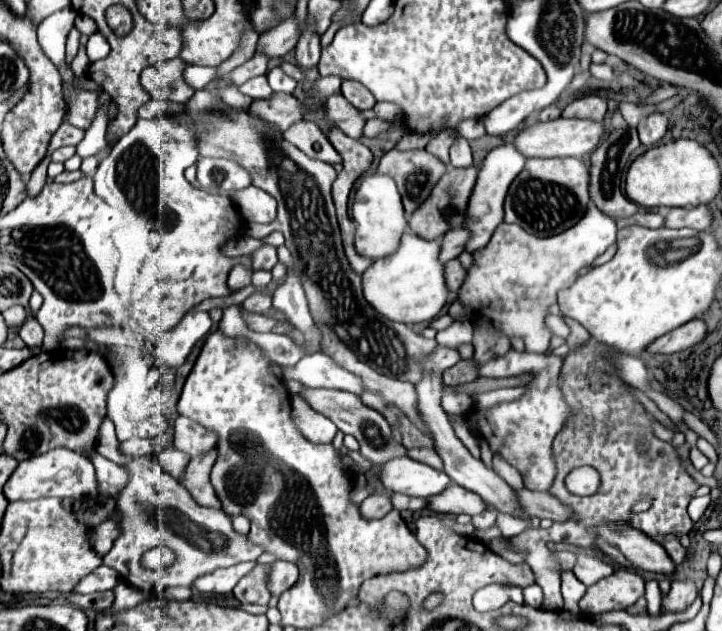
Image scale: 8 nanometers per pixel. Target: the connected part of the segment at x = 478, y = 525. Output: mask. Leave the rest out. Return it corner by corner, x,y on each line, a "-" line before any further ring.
489,507
489,511
485,511
485,515
475,515
475,517
473,517
475,529
489,529
489,527
495,523
497,513
499,513
499,511
497,511
495,507

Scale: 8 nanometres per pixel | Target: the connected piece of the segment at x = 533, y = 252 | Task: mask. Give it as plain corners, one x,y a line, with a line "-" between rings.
589,203
581,223
555,237
535,237
525,229
501,223
485,249
473,253
473,267
467,269
465,283
457,299
473,309
473,317
487,319
503,335
521,337
531,353
549,349
551,331
545,327
549,307
557,303
557,293
571,287
579,271
589,267
609,245
615,243
615,221

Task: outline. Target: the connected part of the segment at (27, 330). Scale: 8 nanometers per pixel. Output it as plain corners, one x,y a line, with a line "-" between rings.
29,317
29,319
25,319
25,323
19,329
19,337
25,341
25,345
29,349
35,349
43,343
43,327
37,323
37,319

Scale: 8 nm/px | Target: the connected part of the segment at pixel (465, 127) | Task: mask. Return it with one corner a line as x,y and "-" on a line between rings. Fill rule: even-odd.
465,119
465,121
459,121
455,131
465,137
465,139
477,139
477,137
483,137
485,135
485,127
483,127
483,121
481,119

